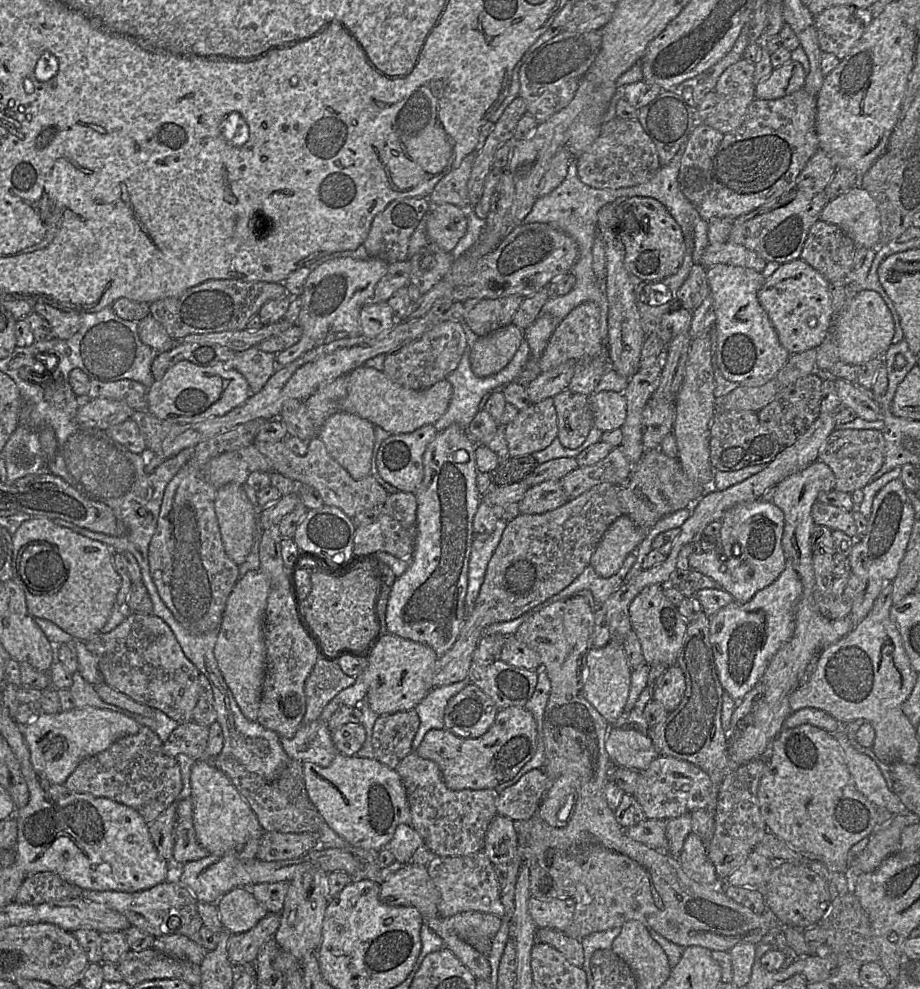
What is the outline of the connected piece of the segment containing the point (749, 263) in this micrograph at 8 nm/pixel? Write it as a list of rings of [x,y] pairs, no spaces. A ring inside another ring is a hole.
[[[730,241],[708,244],[699,262],[705,269],[716,264],[728,264],[750,268],[760,273],[767,263],[756,252]]]

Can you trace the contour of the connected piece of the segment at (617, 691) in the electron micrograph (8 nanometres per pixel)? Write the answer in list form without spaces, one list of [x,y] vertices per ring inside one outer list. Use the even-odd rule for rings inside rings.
[[[610,641],[601,648],[592,647],[587,654],[584,694],[590,704],[611,725],[624,712],[630,691],[631,669],[622,643]]]

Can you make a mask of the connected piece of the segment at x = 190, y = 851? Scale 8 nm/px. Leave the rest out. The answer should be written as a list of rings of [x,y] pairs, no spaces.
[[[182,800],[178,805],[178,818],[175,828],[175,843],[173,847],[174,865],[180,866],[208,855],[197,841],[193,826],[193,808],[191,800]]]

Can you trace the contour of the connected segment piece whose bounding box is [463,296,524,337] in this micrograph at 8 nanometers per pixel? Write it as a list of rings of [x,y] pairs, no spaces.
[[[506,296],[483,299],[465,315],[463,322],[477,337],[482,337],[511,323],[523,298],[520,296]]]

